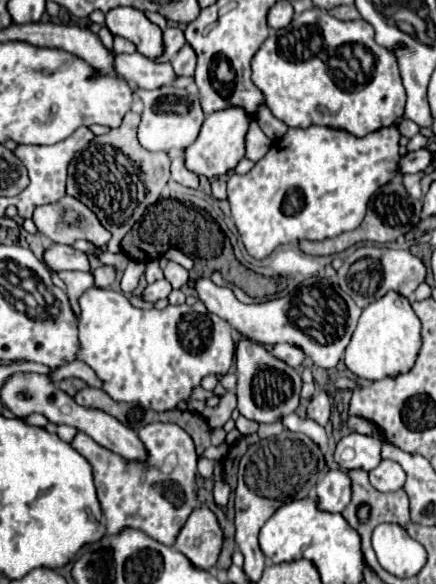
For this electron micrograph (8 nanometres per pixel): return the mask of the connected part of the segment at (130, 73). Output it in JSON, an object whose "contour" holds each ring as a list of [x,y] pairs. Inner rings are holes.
{"contour":[[[132,53],[132,55],[114,55],[114,71],[128,79],[134,81],[140,89],[158,89],[162,85],[170,85],[176,79],[176,73],[172,71],[170,63],[154,63],[152,59]]]}

